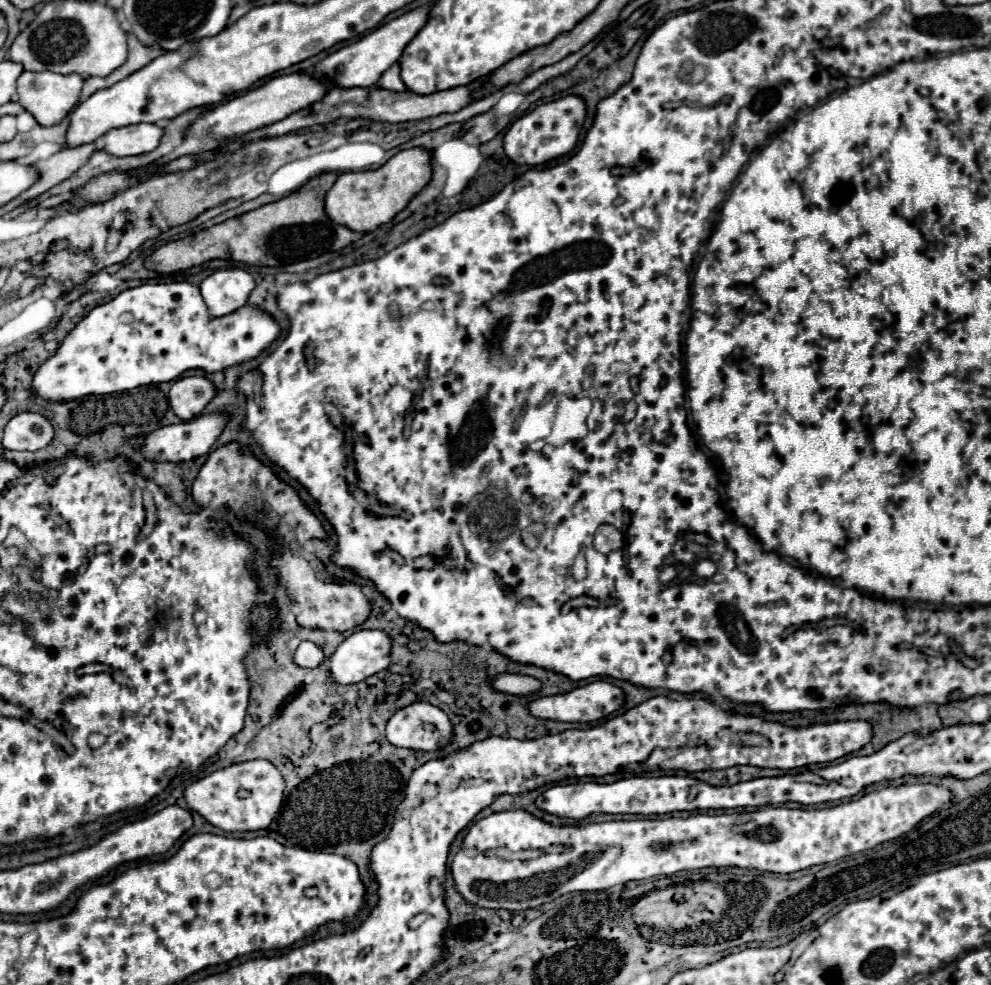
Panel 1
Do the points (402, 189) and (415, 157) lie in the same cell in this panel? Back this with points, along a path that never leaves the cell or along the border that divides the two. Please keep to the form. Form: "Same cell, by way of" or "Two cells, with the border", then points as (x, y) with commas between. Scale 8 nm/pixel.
Same cell, by way of (400, 184)

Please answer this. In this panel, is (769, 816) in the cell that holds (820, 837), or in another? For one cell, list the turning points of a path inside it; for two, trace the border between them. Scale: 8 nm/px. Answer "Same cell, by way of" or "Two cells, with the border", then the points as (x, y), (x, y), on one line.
Same cell, by way of (794, 831), (779, 817)

